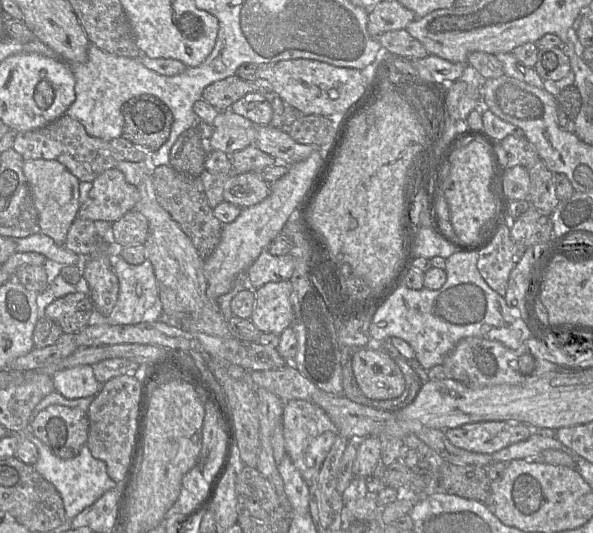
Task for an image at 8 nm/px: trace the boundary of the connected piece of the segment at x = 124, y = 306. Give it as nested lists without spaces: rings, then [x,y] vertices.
[[[116,248],[113,268],[119,281],[119,292],[117,302],[108,316],[108,324],[138,324],[159,297],[153,266],[147,259],[141,264],[131,265],[118,255]]]

